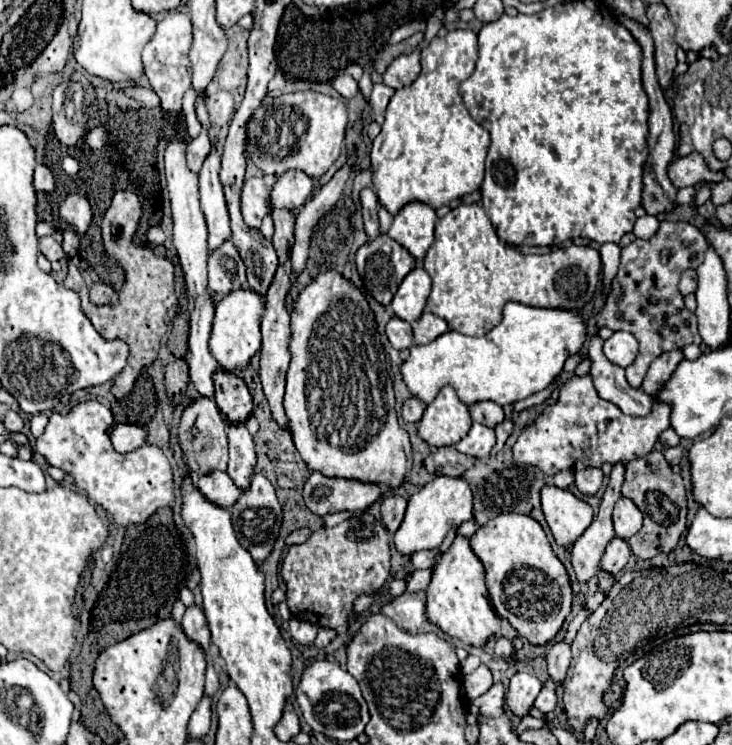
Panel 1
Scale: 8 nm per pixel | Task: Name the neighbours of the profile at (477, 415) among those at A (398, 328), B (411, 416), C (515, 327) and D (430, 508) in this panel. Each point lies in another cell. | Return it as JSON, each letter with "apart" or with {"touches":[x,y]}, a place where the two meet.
{"A":"apart","B":"apart","C":{"touches":[486,400]},"D":"apart"}

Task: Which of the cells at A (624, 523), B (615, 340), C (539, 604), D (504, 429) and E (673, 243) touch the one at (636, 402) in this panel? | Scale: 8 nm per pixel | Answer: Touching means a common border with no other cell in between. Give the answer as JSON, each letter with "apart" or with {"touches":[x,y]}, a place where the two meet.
{"A":"apart","B":{"touches":[610,360]},"C":"apart","D":"apart","E":{"touches":[628,382]}}

